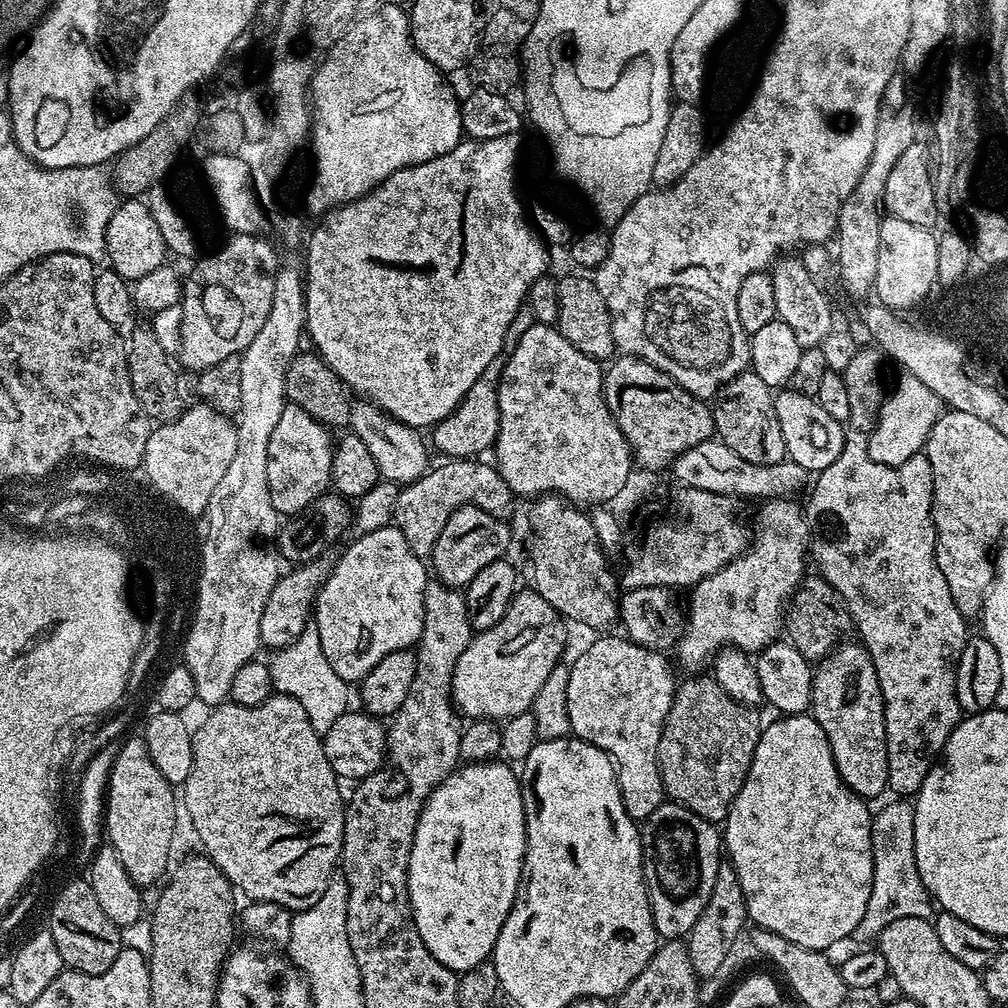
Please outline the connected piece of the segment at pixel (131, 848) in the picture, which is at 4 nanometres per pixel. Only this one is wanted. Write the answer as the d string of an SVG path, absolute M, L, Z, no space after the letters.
M143 739L128 740L119 745L113 768L109 772L106 811L103 823L106 825L107 843L122 858L122 866L126 866L126 874L137 886L152 884L160 875L163 877L169 871L168 855L172 852L172 839L176 836L176 808L178 812L178 796L174 793L173 785L154 766L150 758L150 750L146 750Z

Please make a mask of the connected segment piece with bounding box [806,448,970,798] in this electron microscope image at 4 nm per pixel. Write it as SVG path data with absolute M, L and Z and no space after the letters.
M844 448L838 459L826 470L822 470L815 477L811 485L812 497L806 503L806 512L812 516L836 516L840 523L840 533L836 540L816 540L810 544L810 556L818 567L819 575L834 586L834 590L844 600L848 607L848 613L852 615L852 623L855 631L860 631L859 639L868 649L870 658L874 662L874 670L878 674L878 686L882 690L884 699L884 721L886 722L886 750L888 751L888 788L896 791L900 798L912 798L919 792L926 774L937 763L938 757L943 753L950 734L956 729L956 725L962 719L962 709L956 693L956 667L960 661L960 655L970 639L968 633L969 621L958 610L954 598L950 594L950 586L942 574L942 570L936 561L936 528L932 525L932 471L927 456L920 454L914 460L912 466L907 466L903 471L885 471L872 468L870 458L864 460L864 452L856 452L856 448Z

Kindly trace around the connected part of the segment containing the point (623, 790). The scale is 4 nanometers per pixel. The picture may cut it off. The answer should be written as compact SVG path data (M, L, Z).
M601 635L594 642L594 646L590 650L583 652L577 661L570 664L570 686L566 690L566 702L568 703L568 713L570 714L570 726L572 727L571 735L578 740L585 740L594 746L598 746L607 756L609 756L616 766L616 780L620 784L620 793L622 794L622 806L626 806L626 814L630 814L630 818L637 822L647 821L650 814L654 814L654 810L658 810L660 804L665 803L666 793L664 783L660 777L660 767L656 761L656 751L658 750L658 742L660 735L664 729L666 718L670 714L670 706L672 699L678 687L677 677L672 677L672 668L668 665L668 660L660 652L655 652L655 647L638 644L632 639L619 636Z

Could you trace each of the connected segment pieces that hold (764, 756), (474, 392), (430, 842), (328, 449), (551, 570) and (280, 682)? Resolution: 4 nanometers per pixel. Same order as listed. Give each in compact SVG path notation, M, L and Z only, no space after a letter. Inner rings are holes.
M797 714L795 716L781 715L772 725L765 727L760 734L760 741L754 750L752 765L748 771L746 782L742 790L734 798L734 802L728 811L727 820L722 824L722 844L726 849L727 859L732 869L738 874L738 882L742 886L742 894L746 898L748 907L748 920L757 928L765 928L790 942L794 942L803 948L815 948L828 950L831 944L844 940L853 935L855 927L862 919L866 911L866 904L870 899L872 879L874 878L874 858L872 857L872 817L868 812L865 797L854 794L842 782L838 774L838 766L834 762L834 754L830 750L830 742L818 726L818 722L811 714Z
M521 310L518 314L514 314L514 322L510 322L510 326L504 335L504 351L501 356L494 358L494 362L490 362L490 366L486 366L486 370L480 376L478 382L474 382L474 386L470 386L470 390L460 400L460 404L445 420L440 420L431 429L430 444L433 449L436 448L441 452L444 458L476 458L493 447L496 443L496 435L500 429L500 375L504 373L504 367L508 361L507 356L514 354L514 346L518 346L518 341L522 338L522 334L526 334L526 330L530 330L530 326L536 323L534 314L531 310Z
M500 758L468 762L457 767L433 789L427 800L423 802L414 830L410 862L408 863L408 901L412 907L412 917L418 926L418 934L422 934L422 942L426 942L426 950L430 950L430 954L434 954L434 958L438 958L438 962L442 962L442 966L446 966L457 974L485 963L491 957L498 934L502 930L502 922L506 922L512 904L516 901L516 892L522 883L524 851L528 845L528 823L524 817L524 799L520 789L520 777L517 769L512 768L515 767L511 763Z
M288 404L282 410L282 418L278 418L278 426L274 426L274 434L270 434L270 450L266 458L266 482L270 486L270 498L274 502L274 510L281 517L291 518L303 513L318 497L329 491L332 482L332 450L334 436L319 420L306 414L297 404Z
M545 494L533 504L536 505L528 516L528 524L532 527L528 556L532 559L532 580L536 583L533 584L534 591L546 598L546 602L550 602L550 606L556 608L561 617L581 620L597 630L604 630L607 624L615 625L618 620L618 580L616 576L612 577L608 569L608 556L595 534L591 515L559 494Z
M309 626L304 629L296 640L293 640L291 644L284 645L275 653L276 656L273 660L270 660L270 667L272 669L272 686L277 693L294 698L298 702L302 702L302 706L306 710L308 716L320 716L320 712L328 712L328 708L332 708L332 724L338 722L338 718L342 718L344 712L349 711L350 708L350 694L348 688L350 688L349 681L338 678L338 674L334 674L334 670L331 669L328 672L328 676L332 676L332 680L324 680L324 672L316 672L316 664L324 664L324 668L332 668L330 662L326 662L326 654L322 654L322 646L320 645L320 639L318 638L318 630L315 626ZM308 700L316 700L316 708L305 708L308 704ZM320 700L328 700L328 704L320 704ZM336 700L340 700L340 708L336 708Z

